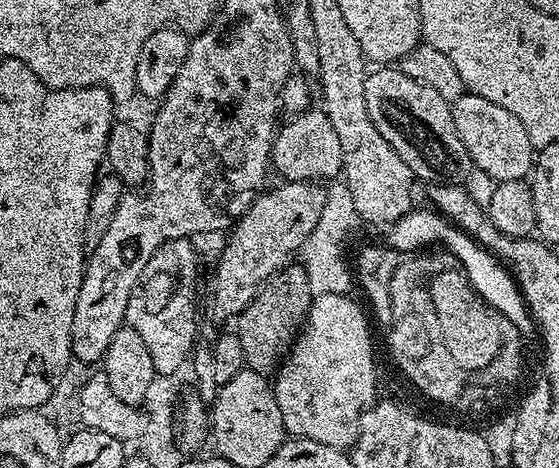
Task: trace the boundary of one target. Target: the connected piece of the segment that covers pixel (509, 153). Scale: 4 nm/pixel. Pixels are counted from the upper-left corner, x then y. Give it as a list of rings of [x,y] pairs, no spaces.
[[[474,92],[453,100],[452,107],[456,130],[474,157],[475,168],[492,174],[498,181],[526,180],[533,173],[536,149],[528,130],[524,130],[524,122],[516,114],[508,114],[504,106],[496,106],[496,102],[488,102],[488,98],[480,98]]]

